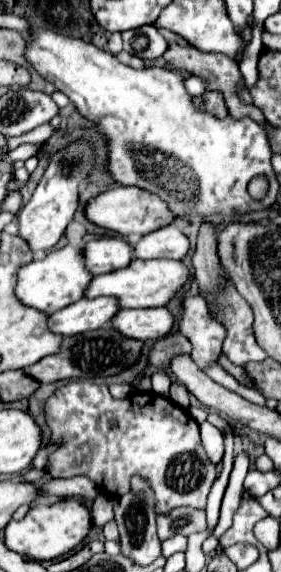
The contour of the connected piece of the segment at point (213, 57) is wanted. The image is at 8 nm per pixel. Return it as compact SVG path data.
M159 28L159 32L165 36L165 40L169 42L169 48L167 52L163 54L163 58L167 60L169 66L173 68L179 68L179 70L187 70L189 74L195 74L195 76L201 76L207 80L209 84L209 90L221 90L223 96L225 96L225 102L227 102L227 108L229 108L229 114L231 116L251 116L255 122L263 124L265 122L265 116L259 112L259 108L255 106L245 106L239 98L237 98L237 92L235 92L235 86L237 84L243 84L243 78L241 78L241 72L239 72L239 66L227 58L225 54L217 54L217 52L201 52L197 48L193 48L187 40L183 40L179 34L175 32L169 32L169 30L163 30Z

